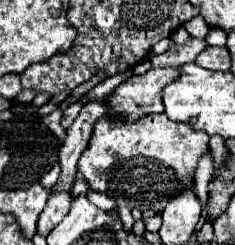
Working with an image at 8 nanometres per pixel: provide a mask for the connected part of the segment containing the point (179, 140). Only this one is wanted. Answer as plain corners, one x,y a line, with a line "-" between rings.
151,113
145,117
139,117
137,121
129,123
125,115
115,115
115,123
109,115
103,115
95,121
93,135
89,139
87,149
79,157
77,171
83,175
91,189
103,191
111,199
117,201
117,205
125,205
129,209
137,207
141,211
157,209
161,211
165,203
169,203
181,189
191,185
191,177
195,173
197,161
209,151
209,135
203,131
193,131
185,123
171,121
165,113

